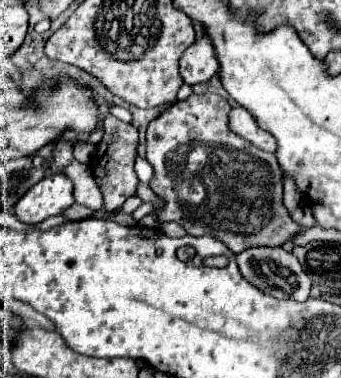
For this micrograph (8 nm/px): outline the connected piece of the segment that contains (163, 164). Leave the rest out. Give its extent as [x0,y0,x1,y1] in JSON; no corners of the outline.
[146,94,304,254]

